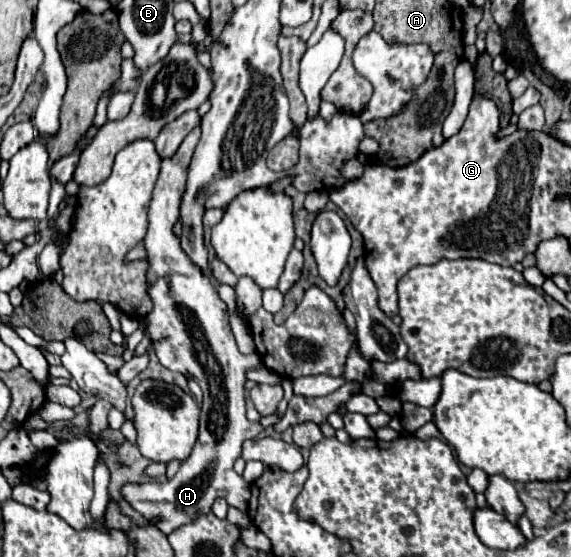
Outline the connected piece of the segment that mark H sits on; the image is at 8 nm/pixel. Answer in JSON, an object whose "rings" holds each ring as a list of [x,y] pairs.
{"rings":[[[193,128],[181,142],[175,156],[161,162],[161,174],[153,190],[149,204],[149,230],[145,236],[145,248],[149,258],[147,282],[149,296],[153,300],[153,310],[149,312],[149,334],[159,362],[183,376],[191,376],[203,390],[201,404],[201,424],[199,438],[191,456],[181,464],[175,478],[165,482],[145,482],[145,484],[125,484],[123,496],[131,506],[153,522],[163,534],[195,522],[199,516],[211,512],[217,498],[225,498],[227,504],[247,510],[247,500],[251,496],[249,484],[233,470],[235,460],[241,456],[241,444],[247,438],[257,438],[263,432],[259,422],[249,422],[245,416],[245,370],[263,366],[257,354],[241,354],[233,332],[229,328],[227,306],[219,298],[215,284],[205,278],[199,268],[187,260],[179,246],[179,238],[171,232],[173,224],[179,220],[179,200],[187,182],[187,168],[193,150],[199,142],[201,128]]]}

